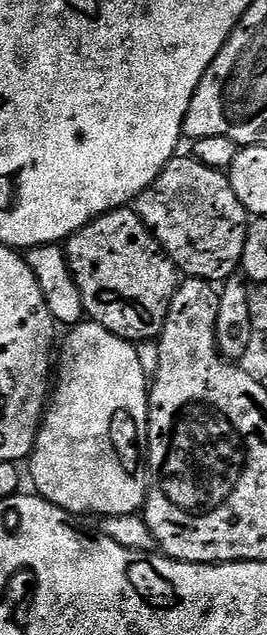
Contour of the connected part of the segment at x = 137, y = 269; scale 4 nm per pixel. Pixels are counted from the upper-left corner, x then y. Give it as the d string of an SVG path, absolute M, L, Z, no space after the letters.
M135 210L107 211L93 223L87 223L79 233L68 238L66 254L72 275L82 293L84 314L91 322L102 325L119 339L133 345L159 340L176 296L178 268Z

